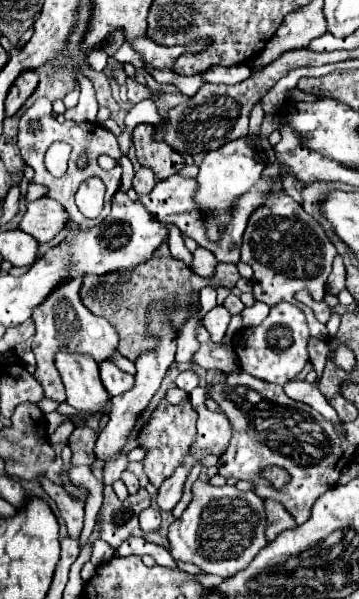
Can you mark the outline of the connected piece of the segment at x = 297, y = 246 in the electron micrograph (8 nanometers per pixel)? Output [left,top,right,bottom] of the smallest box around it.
[241,179,337,341]

